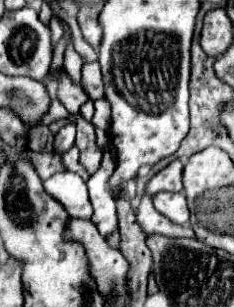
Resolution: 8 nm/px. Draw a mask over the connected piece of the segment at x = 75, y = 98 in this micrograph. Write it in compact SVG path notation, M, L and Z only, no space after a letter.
M63 73L61 75L61 81L59 81L59 89L57 89L57 95L59 95L59 101L65 105L65 109L71 113L71 115L77 115L79 113L79 107L89 99L79 87L71 85L71 79Z

